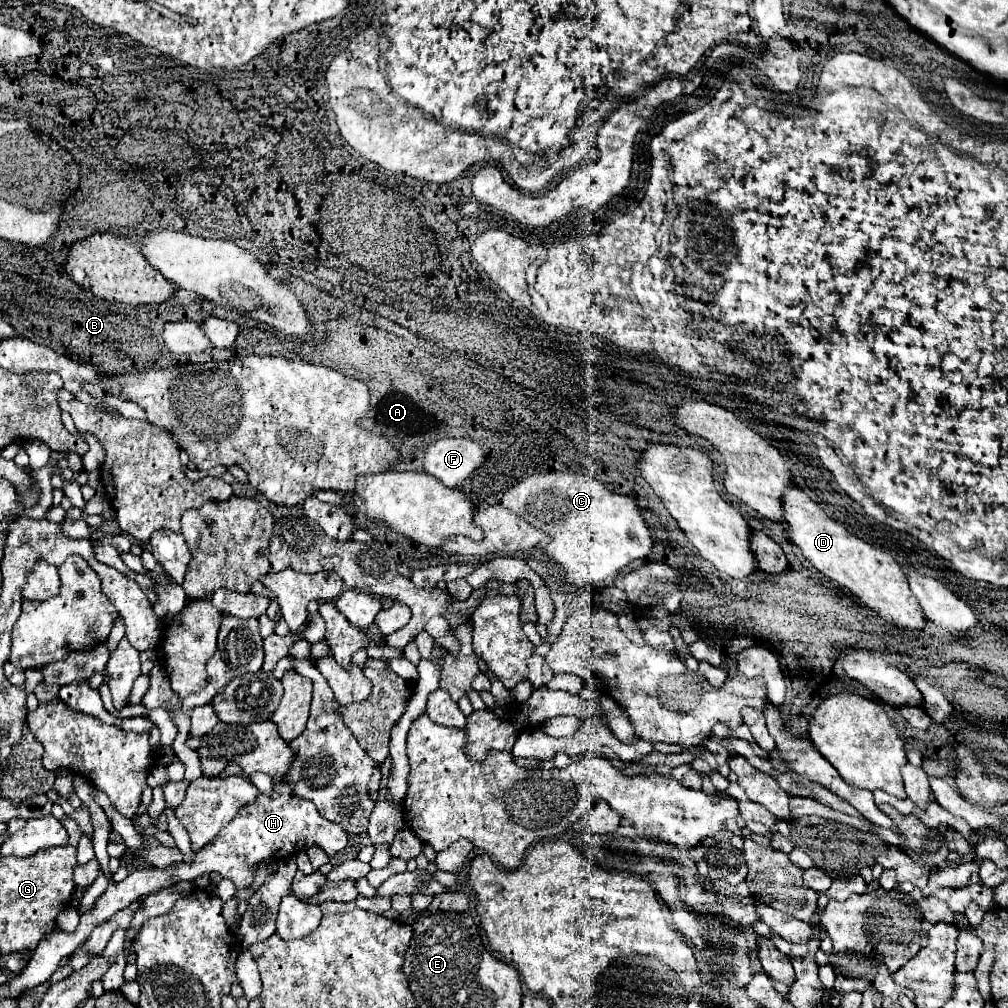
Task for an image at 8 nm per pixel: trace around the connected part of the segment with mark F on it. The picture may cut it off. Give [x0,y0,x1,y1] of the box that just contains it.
[425,438,485,486]

